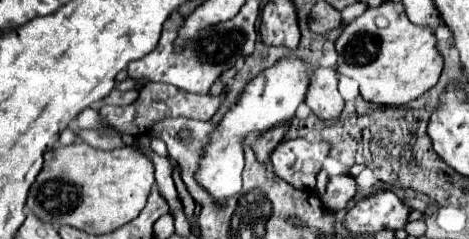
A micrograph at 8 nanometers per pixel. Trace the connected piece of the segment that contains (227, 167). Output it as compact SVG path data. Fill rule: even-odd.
M293 56L281 58L275 66L263 70L261 74L245 86L237 104L225 114L219 128L213 132L213 140L205 150L201 168L197 170L197 182L213 196L215 202L223 202L225 198L229 198L241 190L241 172L243 172L241 142L245 140L245 136L253 130L257 134L261 134L263 130L293 118L297 106L305 98L305 90L307 90L307 82L309 82L309 66L303 60L297 60ZM261 74L265 80L263 90L261 90Z

